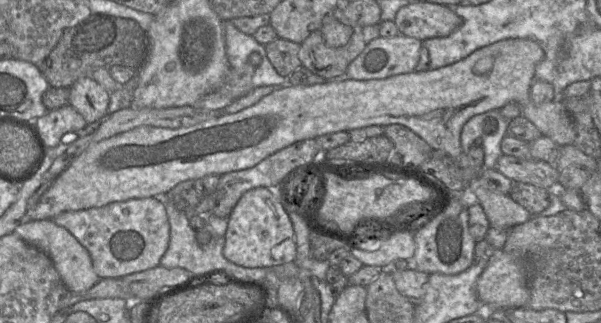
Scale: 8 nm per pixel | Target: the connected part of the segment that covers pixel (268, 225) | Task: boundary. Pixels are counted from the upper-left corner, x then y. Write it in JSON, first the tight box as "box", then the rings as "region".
{"box":[224,187,296,268],"region":[[[257,187],[245,192],[228,216],[224,257],[246,268],[271,267],[296,258],[295,232],[288,207],[275,189]]]}

